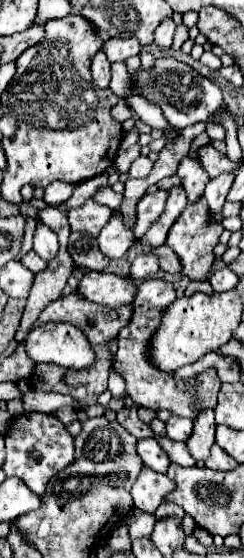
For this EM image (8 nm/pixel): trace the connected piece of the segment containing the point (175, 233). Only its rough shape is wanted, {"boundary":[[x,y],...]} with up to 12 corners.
{"boundary":[[208,202],[186,206],[166,244],[182,274],[208,280],[224,228]]}

